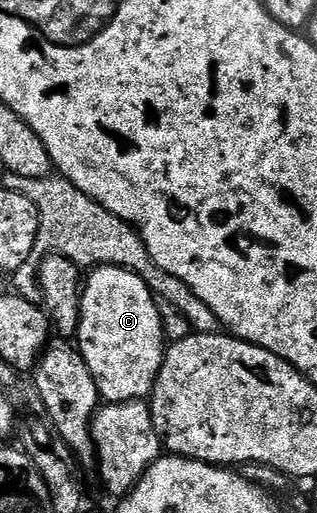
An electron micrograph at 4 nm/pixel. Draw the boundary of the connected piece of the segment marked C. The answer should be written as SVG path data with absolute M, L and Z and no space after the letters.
M94 267L88 272L81 288L81 320L77 326L75 346L83 361L87 361L87 369L91 369L91 377L95 377L97 392L106 404L145 401L153 394L167 350L160 309L149 286L135 273L122 267Z

